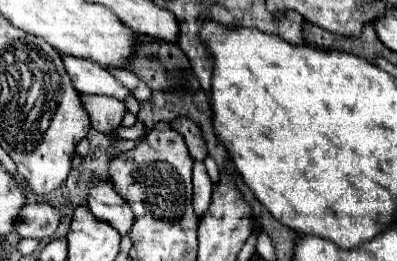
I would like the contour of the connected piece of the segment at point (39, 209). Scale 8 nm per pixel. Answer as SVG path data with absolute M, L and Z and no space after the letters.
M46 202L26 204L20 212L20 222L16 224L16 232L20 238L38 238L48 240L58 224L60 224L60 210Z

